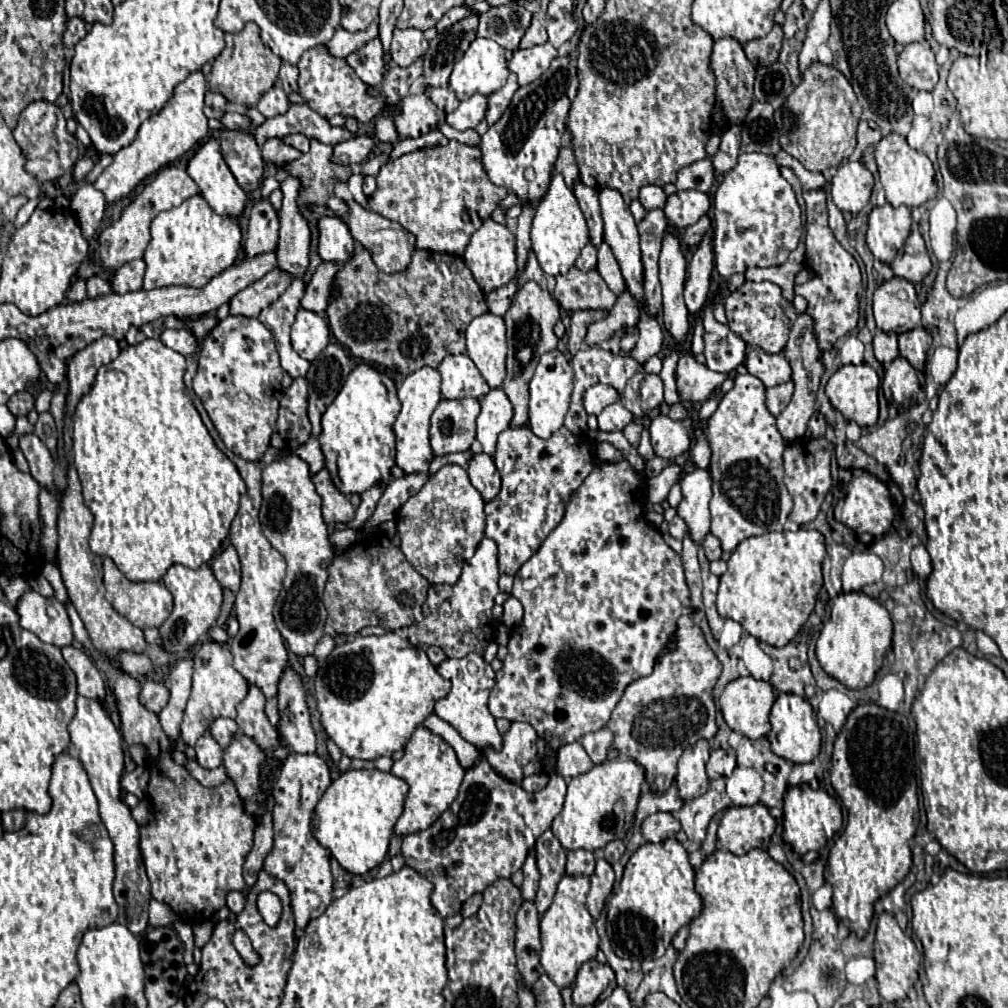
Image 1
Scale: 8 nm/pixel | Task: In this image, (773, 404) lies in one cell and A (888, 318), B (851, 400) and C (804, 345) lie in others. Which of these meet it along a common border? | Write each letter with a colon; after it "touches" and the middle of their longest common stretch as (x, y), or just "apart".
A: apart
B: apart
C: touches (789, 400)

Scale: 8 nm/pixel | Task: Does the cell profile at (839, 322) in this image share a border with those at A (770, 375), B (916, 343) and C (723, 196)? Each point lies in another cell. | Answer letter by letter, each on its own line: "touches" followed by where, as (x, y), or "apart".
A: apart
B: apart
C: touches (803, 224)

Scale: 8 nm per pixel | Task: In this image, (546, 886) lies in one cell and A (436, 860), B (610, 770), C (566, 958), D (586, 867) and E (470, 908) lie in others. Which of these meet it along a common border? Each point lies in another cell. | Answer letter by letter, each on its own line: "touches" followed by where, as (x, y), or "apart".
A: touches (540, 834)
B: touches (558, 840)
C: touches (553, 896)
D: touches (565, 862)
E: apart

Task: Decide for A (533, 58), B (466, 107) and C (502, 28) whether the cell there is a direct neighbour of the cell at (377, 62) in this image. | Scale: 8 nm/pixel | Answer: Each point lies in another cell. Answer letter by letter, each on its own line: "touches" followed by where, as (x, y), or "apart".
A: apart
B: apart
C: apart

